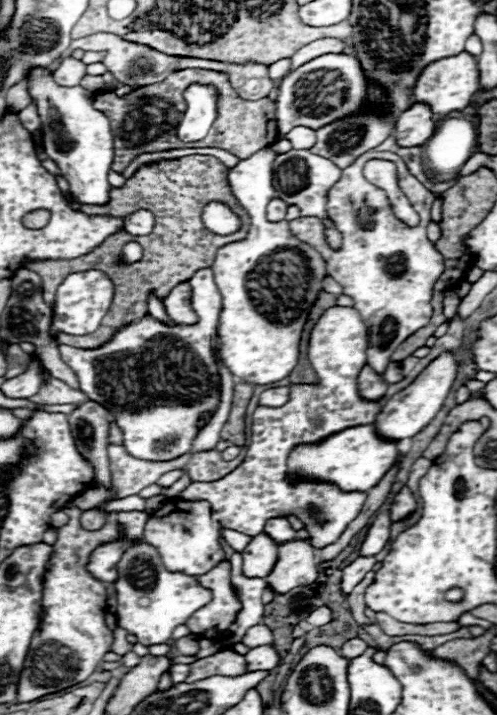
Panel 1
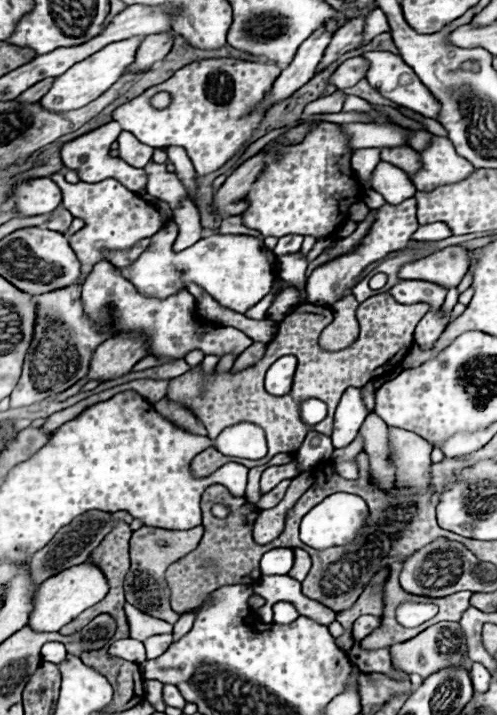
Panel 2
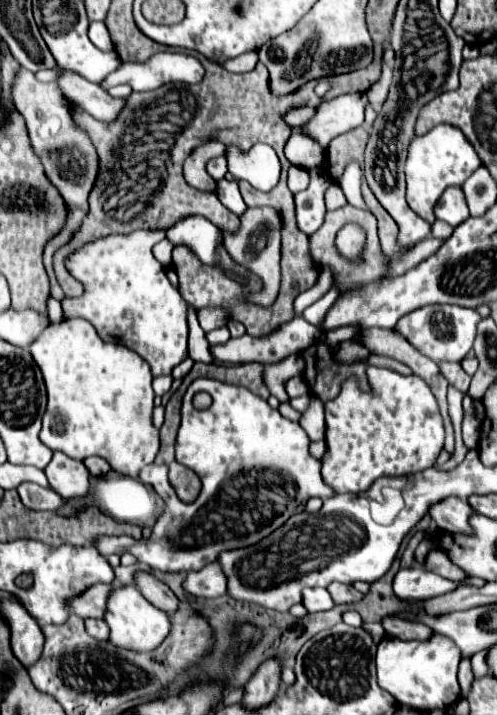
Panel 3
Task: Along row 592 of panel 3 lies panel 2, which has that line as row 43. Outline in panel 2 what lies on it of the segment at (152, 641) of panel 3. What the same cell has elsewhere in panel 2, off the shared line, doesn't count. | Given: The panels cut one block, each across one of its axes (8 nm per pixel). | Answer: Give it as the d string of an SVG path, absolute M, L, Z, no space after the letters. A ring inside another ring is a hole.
M134 36L130 40L120 40L116 44L108 44L104 46L100 52L92 54L88 60L82 60L78 64L74 64L72 68L68 68L68 72L64 72L62 76L56 78L54 86L48 90L48 94L42 96L42 106L52 110L52 112L68 112L74 108L82 108L88 102L96 100L100 94L104 94L114 82L118 82L118 78L126 72L126 68L134 62L136 50L140 46L142 38Z

